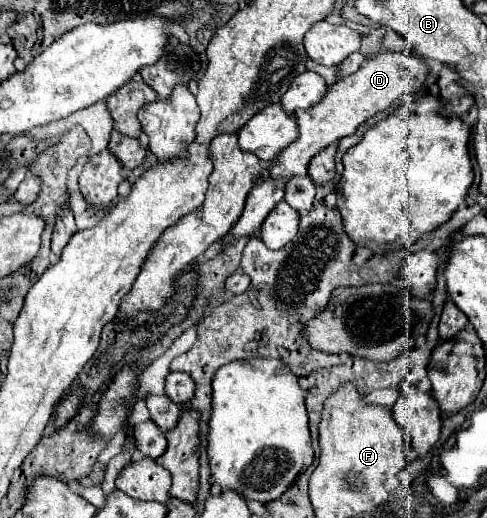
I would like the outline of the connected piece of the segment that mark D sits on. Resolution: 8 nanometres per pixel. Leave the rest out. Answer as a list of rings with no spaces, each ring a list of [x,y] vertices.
[[[411,50],[383,52],[373,56],[371,60],[365,60],[355,74],[343,76],[339,82],[335,82],[313,108],[297,112],[301,136],[293,144],[283,148],[279,156],[269,164],[271,178],[289,180],[293,176],[307,176],[307,166],[317,152],[321,152],[333,142],[339,142],[345,136],[351,136],[363,122],[387,110],[405,92],[421,88],[423,82],[425,82],[425,66],[417,60],[417,56]]]

